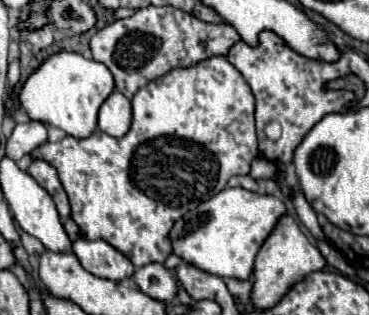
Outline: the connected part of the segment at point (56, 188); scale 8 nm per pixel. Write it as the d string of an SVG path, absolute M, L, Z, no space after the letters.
M33 160L31 166L29 166L29 174L37 180L37 184L41 188L45 188L49 192L49 196L53 198L55 206L57 206L57 212L61 216L61 220L67 220L71 216L71 210L69 210L69 200L67 200L67 194L57 178L57 172L53 170L51 164L43 162L43 160Z

